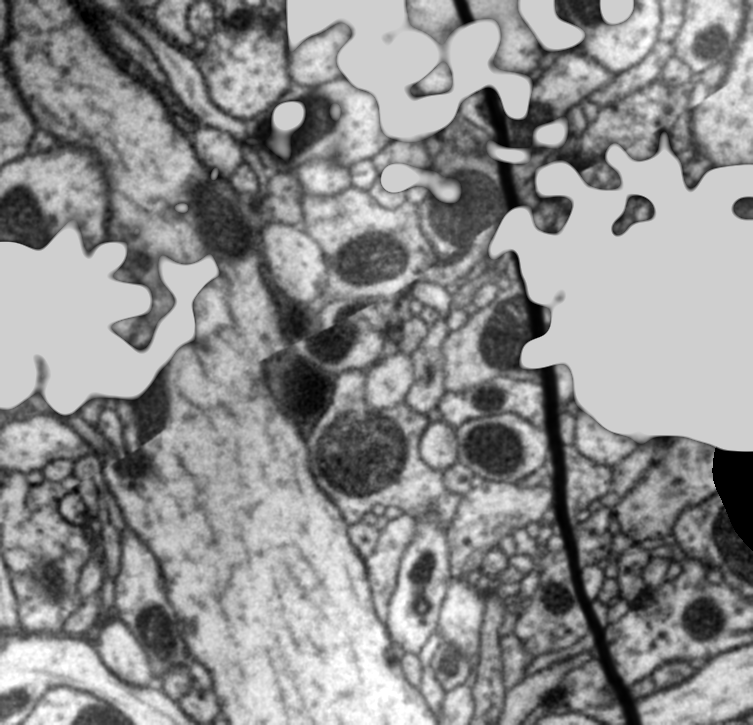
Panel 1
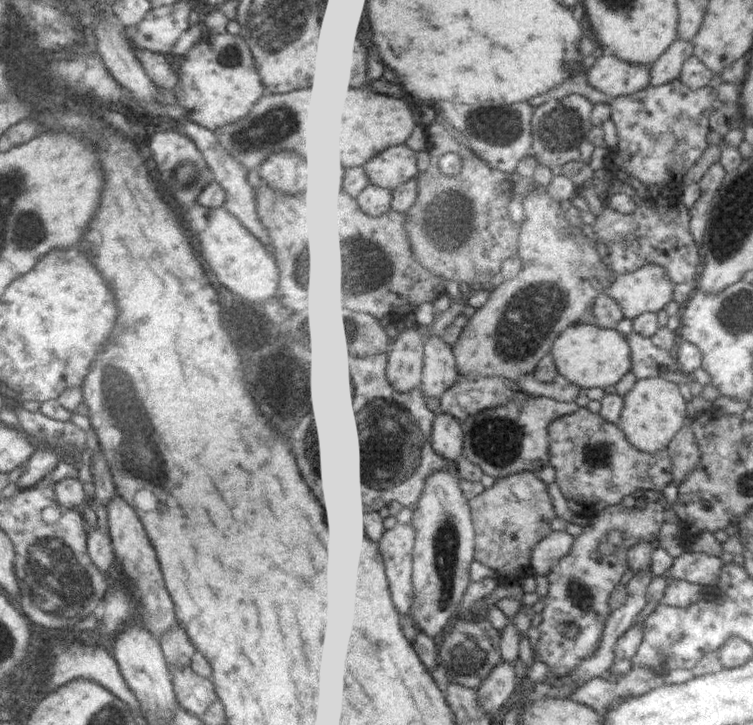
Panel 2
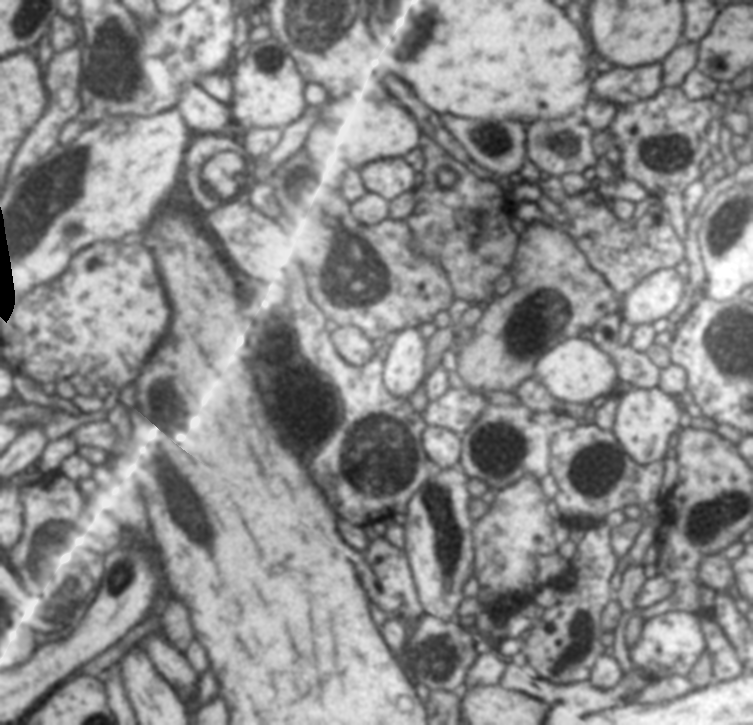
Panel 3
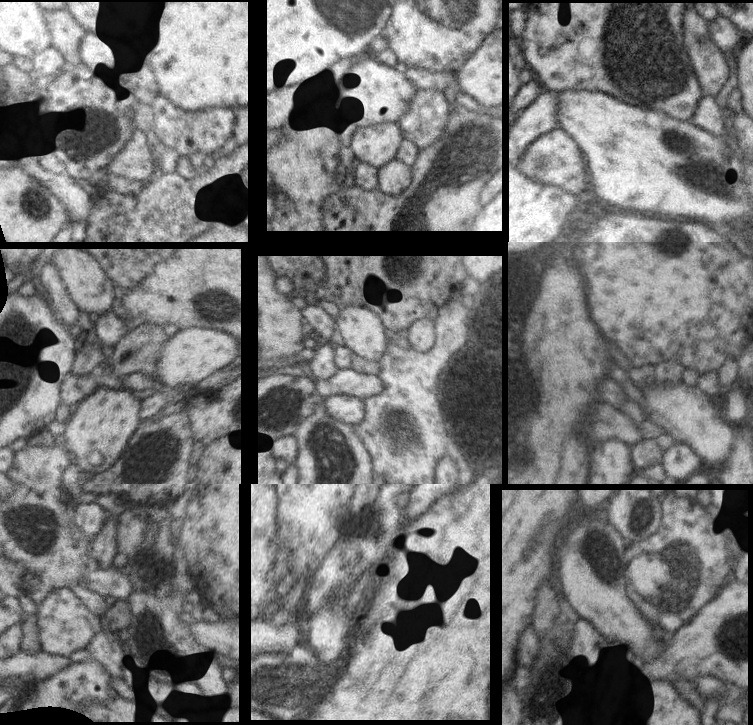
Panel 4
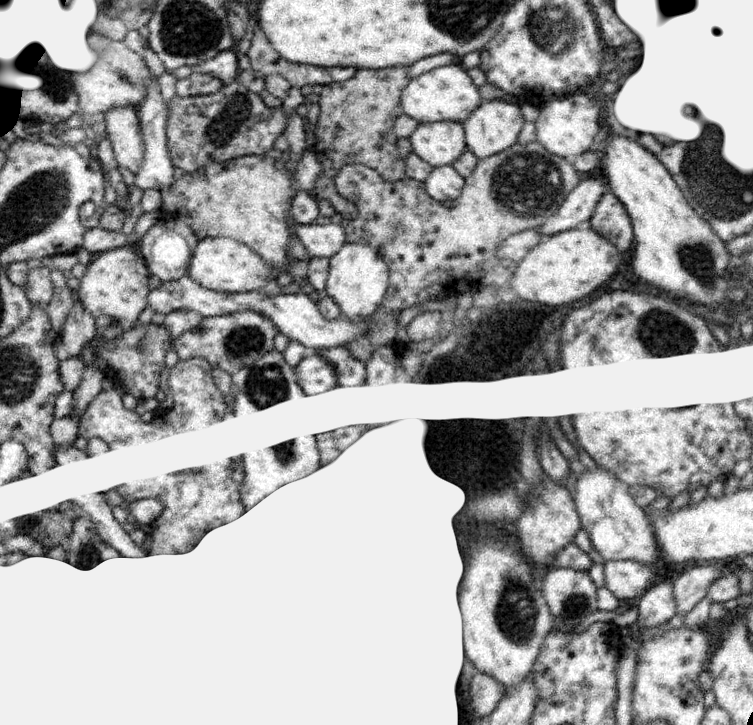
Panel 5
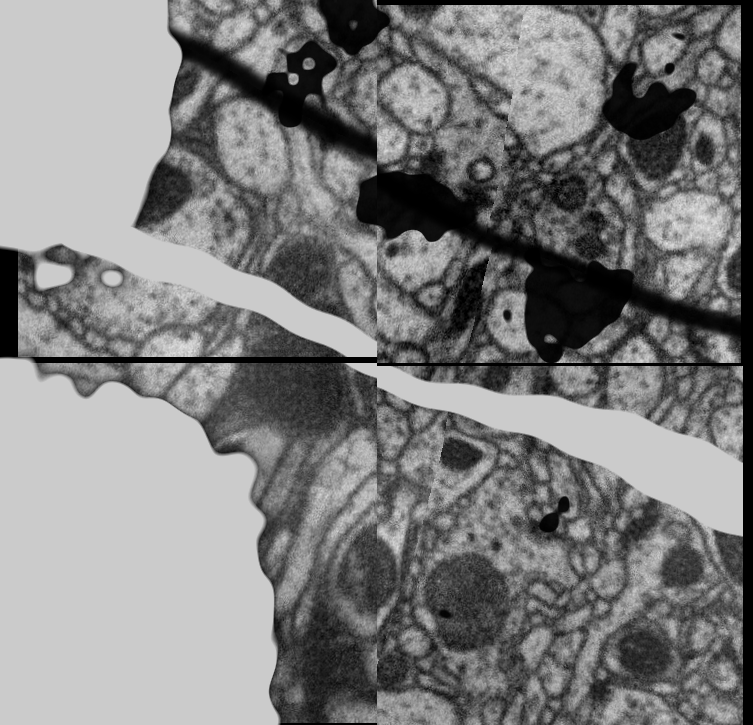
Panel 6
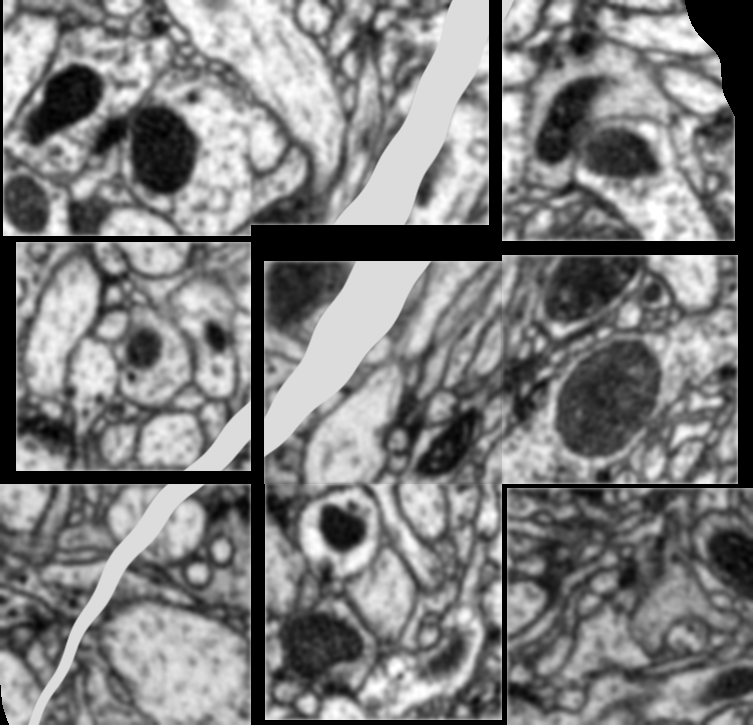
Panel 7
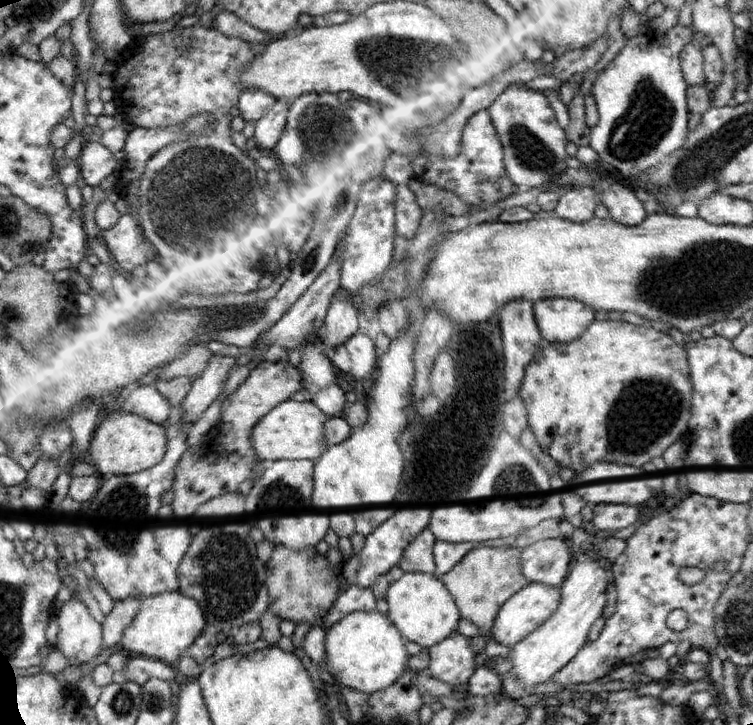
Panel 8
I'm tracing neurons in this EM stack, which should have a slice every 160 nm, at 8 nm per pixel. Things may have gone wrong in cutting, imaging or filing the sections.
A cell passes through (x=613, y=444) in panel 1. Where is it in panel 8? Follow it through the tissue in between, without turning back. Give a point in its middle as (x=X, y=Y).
(x=121, y=443)

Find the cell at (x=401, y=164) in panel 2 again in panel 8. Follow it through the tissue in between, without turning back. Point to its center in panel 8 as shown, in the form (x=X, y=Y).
(x=422, y=607)

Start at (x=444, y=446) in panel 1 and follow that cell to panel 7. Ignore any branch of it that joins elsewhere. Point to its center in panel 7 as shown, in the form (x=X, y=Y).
(x=441, y=407)

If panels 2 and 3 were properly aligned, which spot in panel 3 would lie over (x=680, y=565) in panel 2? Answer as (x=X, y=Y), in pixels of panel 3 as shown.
(x=666, y=579)

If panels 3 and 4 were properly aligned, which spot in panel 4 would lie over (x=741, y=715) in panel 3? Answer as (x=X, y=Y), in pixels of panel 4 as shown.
(x=0, y=695)

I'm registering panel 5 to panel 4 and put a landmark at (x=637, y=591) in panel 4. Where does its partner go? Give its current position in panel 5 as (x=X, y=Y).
(x=543, y=690)

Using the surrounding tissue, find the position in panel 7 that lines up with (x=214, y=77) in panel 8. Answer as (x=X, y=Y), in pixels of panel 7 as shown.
(x=707, y=295)

